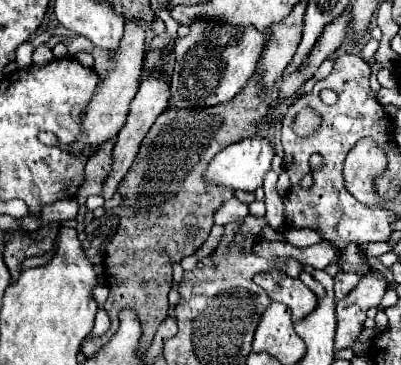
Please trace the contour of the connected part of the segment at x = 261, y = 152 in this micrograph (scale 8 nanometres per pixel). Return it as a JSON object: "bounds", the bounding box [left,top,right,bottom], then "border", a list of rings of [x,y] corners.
{"bounds":[204,137,274,193],"border":[[[254,137],[254,139],[242,139],[238,143],[232,143],[230,147],[222,149],[208,165],[204,181],[208,185],[218,185],[218,187],[228,187],[232,191],[246,191],[254,193],[258,187],[262,187],[262,177],[270,169],[274,157],[274,149],[268,139],[264,137]]]}

